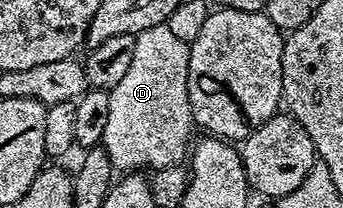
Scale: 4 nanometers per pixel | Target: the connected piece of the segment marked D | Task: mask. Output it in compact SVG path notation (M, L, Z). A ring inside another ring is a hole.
M167 24L151 27L136 36L133 61L118 86L109 91L109 121L100 143L115 171L138 172L144 170L140 168L152 168L157 172L162 168L177 167L180 160L187 157L195 129L188 90L189 50L190 46L175 37Z

